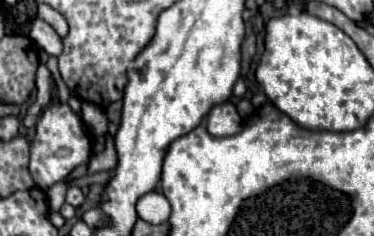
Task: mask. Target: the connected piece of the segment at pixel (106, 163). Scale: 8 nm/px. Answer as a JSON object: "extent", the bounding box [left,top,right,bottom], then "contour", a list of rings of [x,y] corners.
{"extent":[89,133,117,172],"contour":[[[107,133],[105,135],[105,150],[95,152],[93,164],[89,164],[89,172],[101,172],[101,170],[113,170],[117,164],[117,154],[115,154],[115,144],[113,137]]]}

